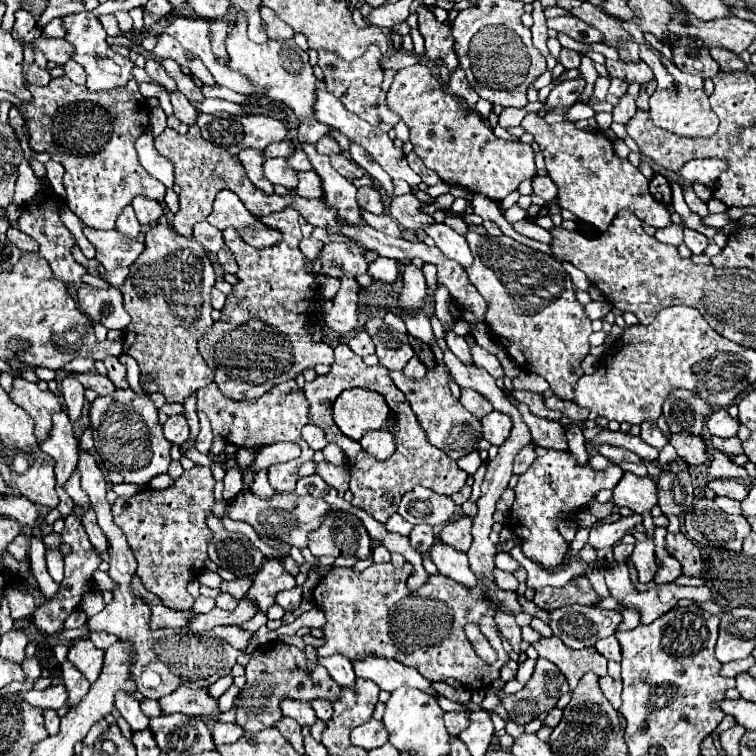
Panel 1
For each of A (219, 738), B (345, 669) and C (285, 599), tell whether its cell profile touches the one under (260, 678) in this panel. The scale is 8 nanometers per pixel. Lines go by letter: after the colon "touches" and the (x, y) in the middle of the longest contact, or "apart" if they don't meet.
A: touches (239, 726)
B: touches (331, 675)
C: apart

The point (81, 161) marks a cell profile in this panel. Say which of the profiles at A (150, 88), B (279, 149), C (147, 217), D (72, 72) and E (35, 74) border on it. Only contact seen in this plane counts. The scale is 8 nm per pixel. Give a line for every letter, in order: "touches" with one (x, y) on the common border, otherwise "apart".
A: touches (140, 92)
B: apart
C: touches (146, 197)
D: touches (74, 81)
E: touches (41, 85)

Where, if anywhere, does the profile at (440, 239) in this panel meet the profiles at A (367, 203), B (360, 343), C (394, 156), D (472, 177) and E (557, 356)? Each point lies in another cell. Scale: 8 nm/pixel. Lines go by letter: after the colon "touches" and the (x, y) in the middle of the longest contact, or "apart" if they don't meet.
A: apart
B: apart
C: apart
D: apart
E: touches (470, 251)

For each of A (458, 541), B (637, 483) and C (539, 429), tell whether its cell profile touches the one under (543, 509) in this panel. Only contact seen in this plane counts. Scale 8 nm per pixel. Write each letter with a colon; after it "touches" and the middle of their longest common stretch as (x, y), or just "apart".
A: apart
B: touches (619, 481)
C: touches (550, 448)

